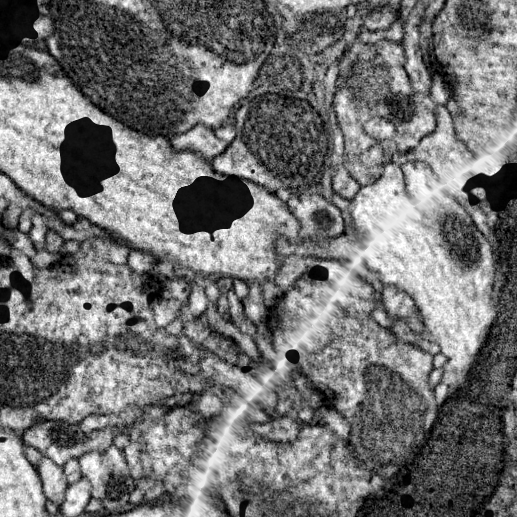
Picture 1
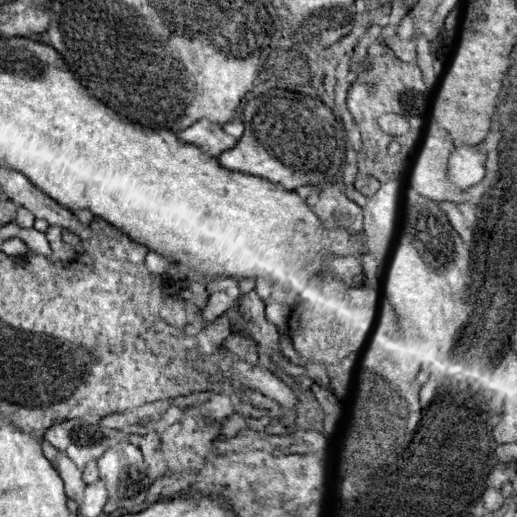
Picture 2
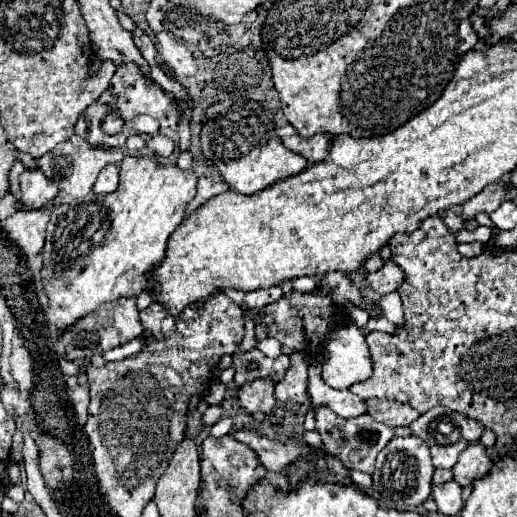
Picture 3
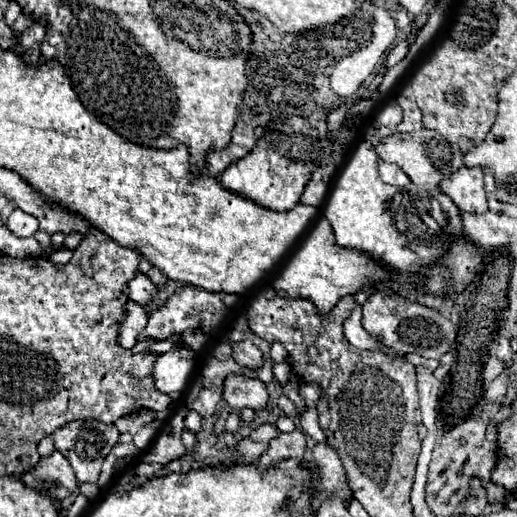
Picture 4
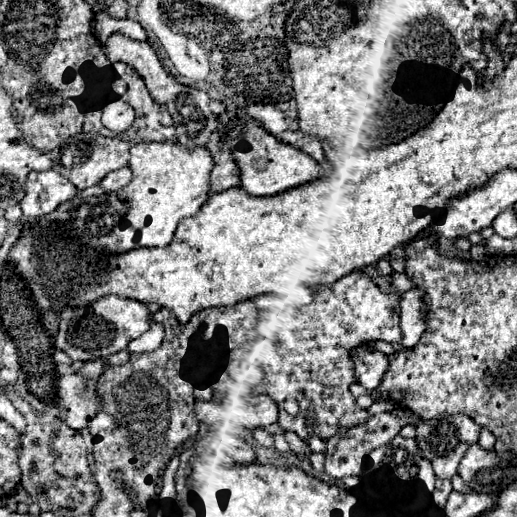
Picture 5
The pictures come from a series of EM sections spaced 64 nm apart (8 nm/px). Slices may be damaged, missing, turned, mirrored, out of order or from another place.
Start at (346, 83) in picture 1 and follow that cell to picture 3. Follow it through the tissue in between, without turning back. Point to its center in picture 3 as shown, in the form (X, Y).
(130, 93)

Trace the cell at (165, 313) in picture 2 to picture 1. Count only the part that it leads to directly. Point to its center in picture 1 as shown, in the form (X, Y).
(167, 309)

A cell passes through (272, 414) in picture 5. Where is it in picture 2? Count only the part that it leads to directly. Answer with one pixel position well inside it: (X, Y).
(257, 379)

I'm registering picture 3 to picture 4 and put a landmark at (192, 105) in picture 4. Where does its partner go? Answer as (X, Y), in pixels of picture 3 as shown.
(331, 100)

